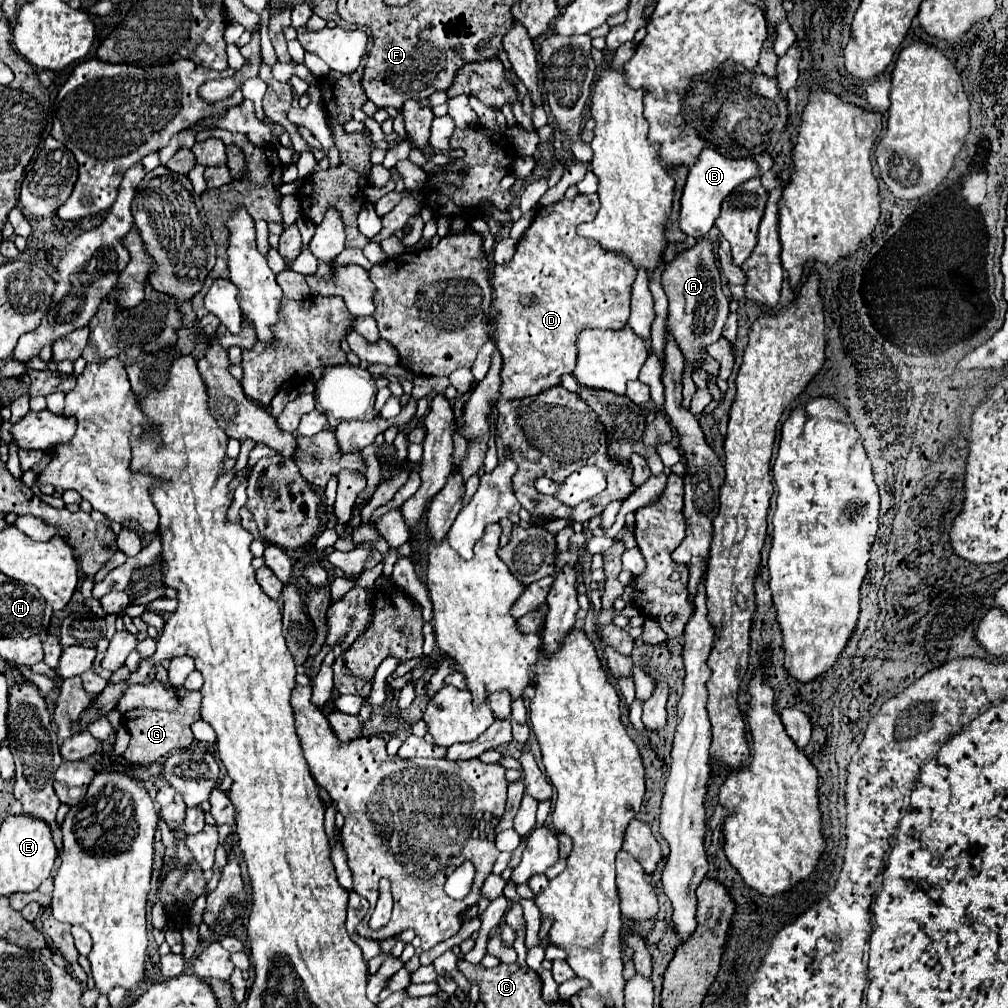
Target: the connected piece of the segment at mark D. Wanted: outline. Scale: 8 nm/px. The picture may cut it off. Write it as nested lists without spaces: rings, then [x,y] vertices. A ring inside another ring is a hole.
[[[578,194],[576,198],[572,200],[558,200],[556,204],[550,204],[550,206],[542,206],[538,212],[536,212],[536,218],[532,220],[530,228],[524,232],[524,236],[520,238],[520,242],[516,244],[516,252],[514,256],[502,264],[502,266],[494,266],[492,268],[492,276],[490,276],[490,284],[494,288],[494,300],[492,300],[492,306],[486,314],[486,326],[488,326],[488,338],[496,344],[496,348],[500,350],[502,354],[502,386],[500,386],[500,396],[504,400],[518,400],[518,398],[524,398],[524,396],[536,396],[548,388],[554,388],[554,386],[560,386],[562,382],[562,376],[572,372],[574,366],[576,366],[576,334],[584,328],[602,328],[602,329],[612,329],[620,330],[626,326],[628,322],[628,316],[630,316],[630,288],[632,288],[632,282],[636,278],[636,268],[628,262],[628,258],[624,258],[624,254],[616,254],[616,252],[608,252],[604,248],[600,248],[598,242],[592,242],[590,238],[582,238],[576,234],[576,226],[582,224],[582,222],[590,222],[592,218],[596,218],[598,214],[598,196],[596,194]],[[522,294],[526,296],[532,296],[532,304],[524,306],[520,302]]]

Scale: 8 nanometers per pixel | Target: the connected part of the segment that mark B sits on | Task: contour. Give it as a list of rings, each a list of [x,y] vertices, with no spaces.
[[[704,148],[700,152],[700,158],[696,164],[692,164],[684,190],[682,190],[682,198],[680,198],[680,220],[678,226],[686,236],[692,238],[702,238],[710,232],[710,228],[714,226],[718,214],[720,214],[720,204],[722,200],[740,184],[746,182],[748,178],[752,178],[758,172],[758,166],[752,158],[742,158],[742,160],[734,160],[734,158],[726,158],[722,156],[718,150],[714,148]]]

